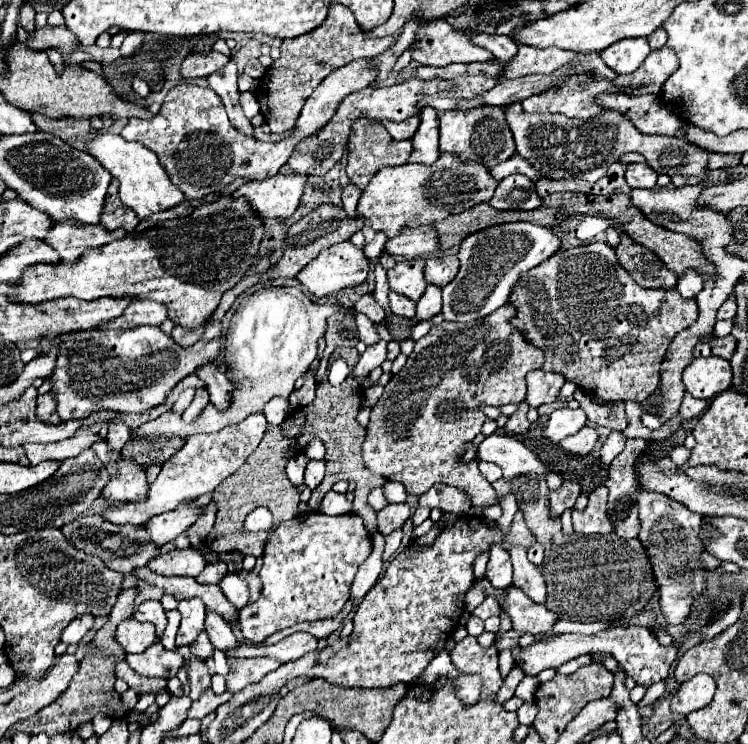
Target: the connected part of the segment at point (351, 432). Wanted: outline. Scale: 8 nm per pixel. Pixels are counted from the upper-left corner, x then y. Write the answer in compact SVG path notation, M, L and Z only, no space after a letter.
M346 378L340 386L330 386L328 382L318 382L316 398L312 404L298 408L294 412L294 418L286 418L280 426L268 426L260 446L248 456L244 466L236 470L236 474L228 476L222 486L214 494L214 502L218 504L218 516L216 524L206 538L206 546L212 552L240 552L250 554L254 558L262 556L264 544L268 538L268 532L250 534L244 530L244 518L248 512L252 512L258 506L268 508L274 514L274 526L280 522L286 522L299 514L299 493L288 480L285 468L289 458L306 448L306 444L312 438L320 438L326 446L326 476L324 482L312 492L310 506L316 510L324 498L324 494L338 482L338 480L354 480L356 482L356 498L352 504L352 512L362 516L366 530L376 532L376 512L368 506L366 496L372 488L384 486L386 478L380 478L380 474L372 474L368 468L364 468L364 462L360 458L362 454L362 442L366 438L366 430L356 422L356 414L362 404L362 388L354 378Z

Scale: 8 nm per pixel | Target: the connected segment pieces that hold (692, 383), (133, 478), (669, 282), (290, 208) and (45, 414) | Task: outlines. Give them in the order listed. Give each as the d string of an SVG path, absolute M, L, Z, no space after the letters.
M694 358L694 362L684 370L682 380L688 394L710 400L732 386L732 368L724 358Z
M118 460L118 468L118 478L110 478L102 496L106 496L112 504L144 502L144 498L148 498L146 468L132 460Z
M622 234L622 240L616 248L616 256L618 256L620 266L628 270L628 274L642 288L668 290L668 288L676 288L678 284L678 276L672 274L672 270L668 270L654 252L632 242L632 238L626 234Z
M276 174L262 182L246 182L232 196L246 198L260 218L288 218L300 204L304 182L298 174Z
M52 392L38 396L38 406L36 406L36 416L44 422L56 424L60 422L58 414L56 414L56 398L52 398Z

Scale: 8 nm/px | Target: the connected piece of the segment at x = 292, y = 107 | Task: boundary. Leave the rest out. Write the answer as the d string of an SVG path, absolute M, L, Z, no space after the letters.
M332 6L326 22L312 30L310 34L304 34L296 40L284 40L280 46L282 56L274 60L274 64L266 70L266 74L260 78L260 84L256 88L256 96L260 102L260 112L266 118L266 124L274 134L290 132L292 126L296 126L296 118L300 116L300 110L312 90L334 70L340 66L358 60L358 58L372 58L382 54L382 50L388 50L400 36L400 30L388 38L366 38L366 34L360 30L360 26L354 20L354 14L346 6Z

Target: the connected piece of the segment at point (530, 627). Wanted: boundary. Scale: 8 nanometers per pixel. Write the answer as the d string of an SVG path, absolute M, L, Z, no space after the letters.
M515 586L506 588L502 608L512 620L512 630L520 630L520 632L540 634L552 628L552 624L558 620L556 614L546 614L544 606L534 604L522 590Z

